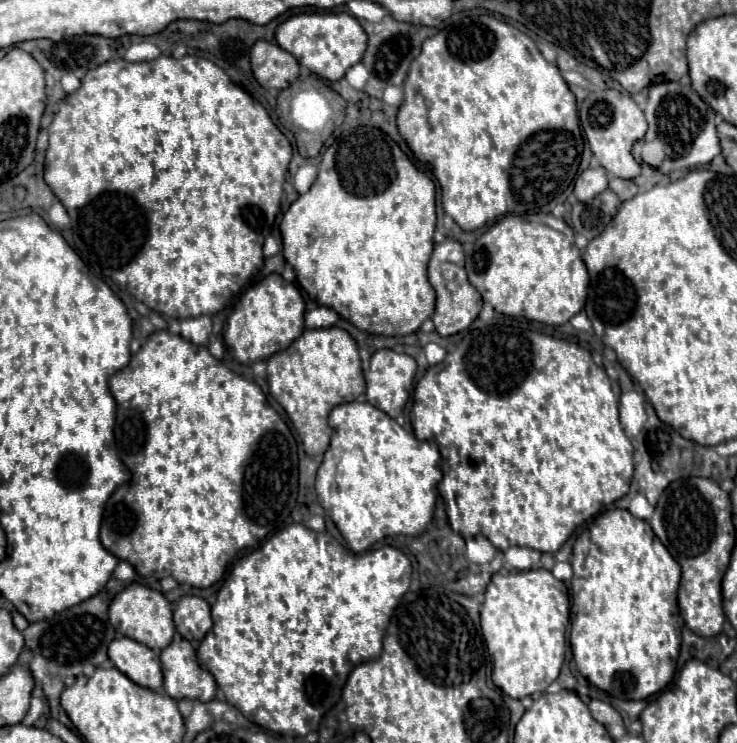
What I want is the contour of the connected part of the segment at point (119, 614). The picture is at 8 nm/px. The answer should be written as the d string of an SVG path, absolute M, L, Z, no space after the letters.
M132 583L128 585L124 591L120 591L112 603L110 603L110 623L126 637L154 649L160 651L164 649L172 637L174 637L174 621L172 621L172 605L168 603L168 599L150 587L144 587L140 583Z

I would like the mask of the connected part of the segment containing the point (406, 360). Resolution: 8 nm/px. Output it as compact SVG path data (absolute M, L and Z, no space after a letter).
M380 349L370 359L370 369L364 371L366 382L366 401L376 409L388 413L390 417L398 417L402 407L409 399L414 387L414 375L417 372L417 363L406 353L396 353L392 349Z

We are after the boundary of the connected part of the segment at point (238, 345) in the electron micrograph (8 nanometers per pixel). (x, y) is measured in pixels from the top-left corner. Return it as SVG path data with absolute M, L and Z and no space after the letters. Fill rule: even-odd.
M270 273L250 287L234 307L228 319L224 343L228 353L240 363L256 363L286 349L304 331L304 299L298 287L278 273Z

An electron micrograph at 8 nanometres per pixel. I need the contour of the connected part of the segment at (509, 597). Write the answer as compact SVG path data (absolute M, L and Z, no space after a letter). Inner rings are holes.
M532 569L532 571L510 571L506 575L494 573L486 589L486 599L482 603L480 623L482 623L482 635L486 639L486 647L494 659L492 681L508 697L522 699L526 695L538 695L544 693L552 681L556 681L565 658L570 602L565 585L550 571Z

